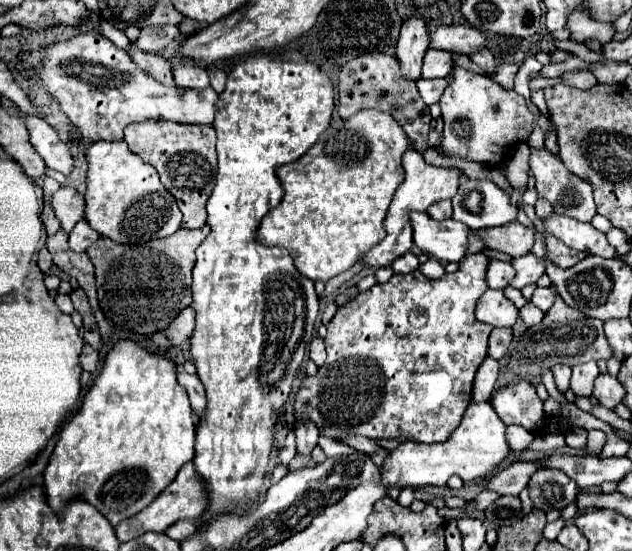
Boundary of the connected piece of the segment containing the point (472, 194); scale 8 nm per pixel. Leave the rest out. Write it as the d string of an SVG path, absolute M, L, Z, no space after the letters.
M465 179L453 197L453 219L471 229L499 227L517 217L517 207L511 205L509 195L493 181Z

